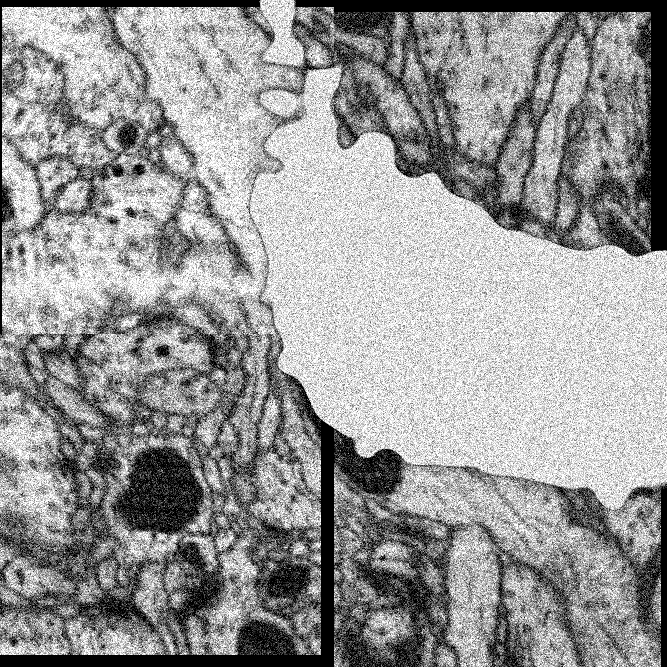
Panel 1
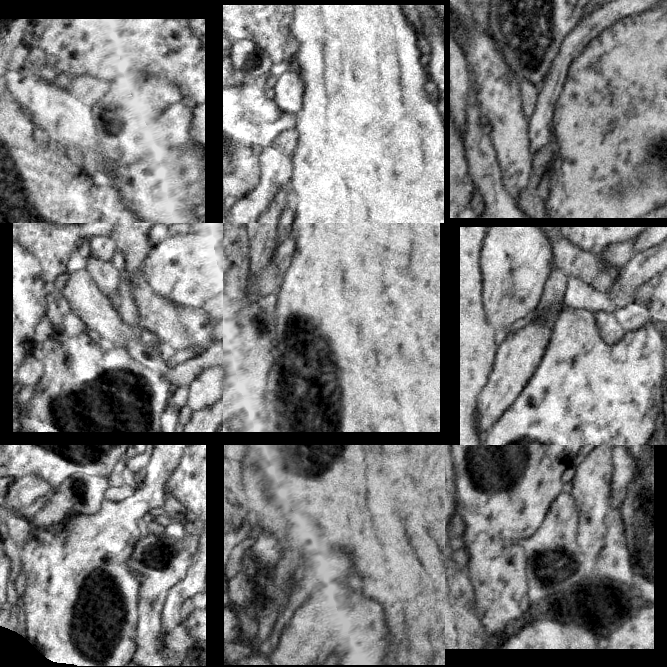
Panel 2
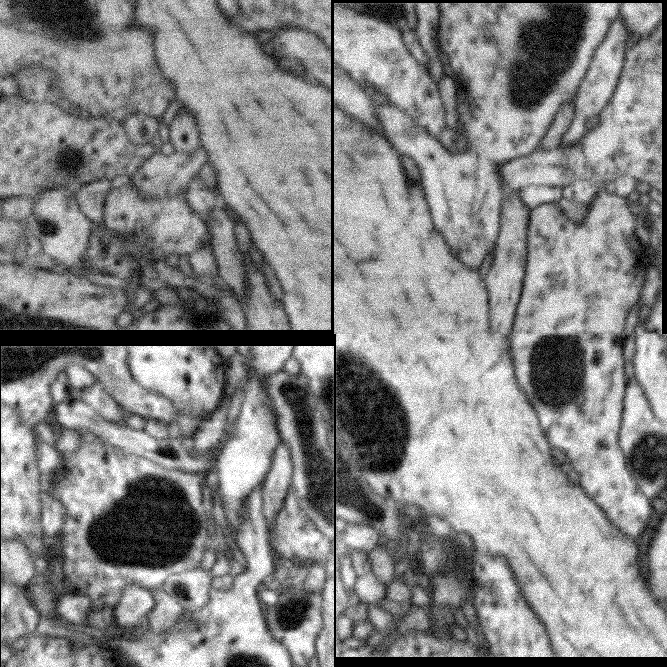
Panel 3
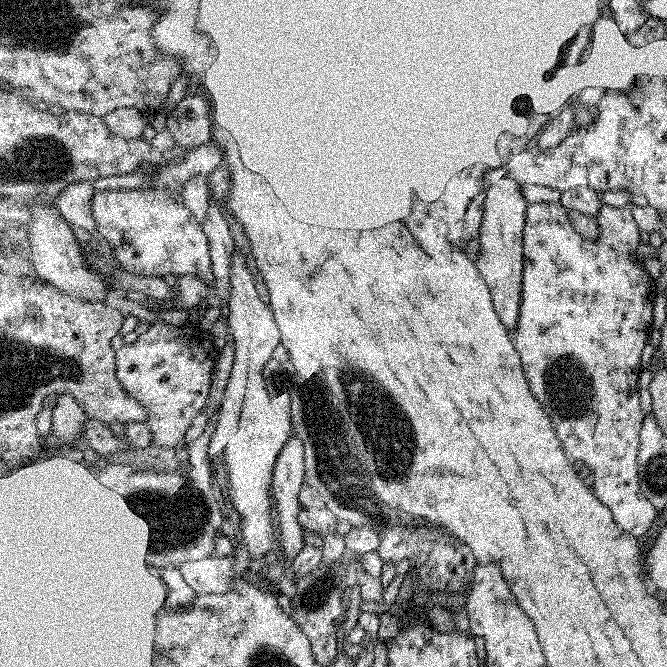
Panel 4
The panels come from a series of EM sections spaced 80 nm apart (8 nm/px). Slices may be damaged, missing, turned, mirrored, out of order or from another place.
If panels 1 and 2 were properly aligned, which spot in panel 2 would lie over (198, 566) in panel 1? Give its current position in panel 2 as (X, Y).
(81, 504)

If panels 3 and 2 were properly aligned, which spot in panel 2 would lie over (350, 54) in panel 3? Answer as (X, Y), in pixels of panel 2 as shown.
(479, 86)

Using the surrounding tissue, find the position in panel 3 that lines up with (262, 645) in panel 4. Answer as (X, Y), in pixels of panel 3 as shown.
(240, 654)

